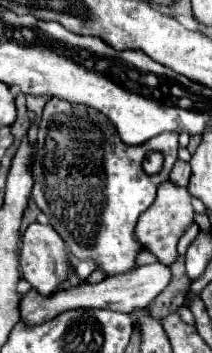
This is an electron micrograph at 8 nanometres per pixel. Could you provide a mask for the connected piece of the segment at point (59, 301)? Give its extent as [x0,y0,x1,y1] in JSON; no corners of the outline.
[18,262,172,326]

